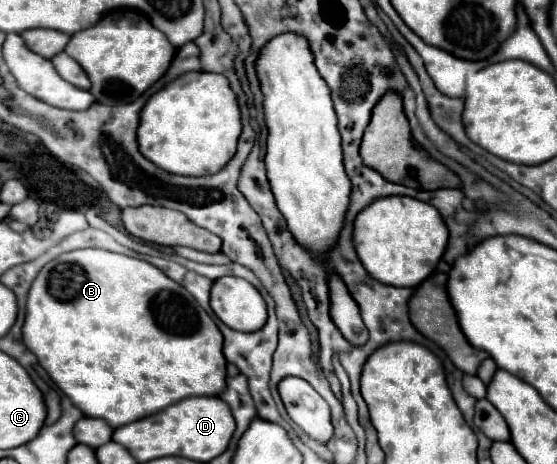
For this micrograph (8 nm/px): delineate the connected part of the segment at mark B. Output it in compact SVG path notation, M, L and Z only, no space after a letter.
M85 248L85 250L73 250L67 254L61 254L59 258L45 264L39 272L39 276L33 280L29 294L27 294L27 306L25 306L25 322L23 322L23 344L37 356L39 366L51 376L51 380L59 386L59 390L85 414L93 418L105 420L111 428L125 426L137 418L145 418L153 412L159 412L167 408L169 404L181 402L189 396L219 396L221 388L225 388L225 358L223 358L223 336L213 322L213 318L197 304L197 300L177 282L167 278L159 268L151 266L145 260L115 254L109 250L99 248Z

